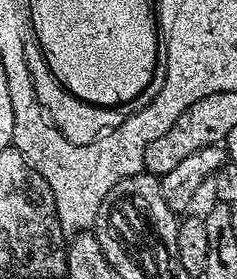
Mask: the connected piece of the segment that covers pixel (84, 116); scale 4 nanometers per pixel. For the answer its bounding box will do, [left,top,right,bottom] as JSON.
[28,57,164,144]

